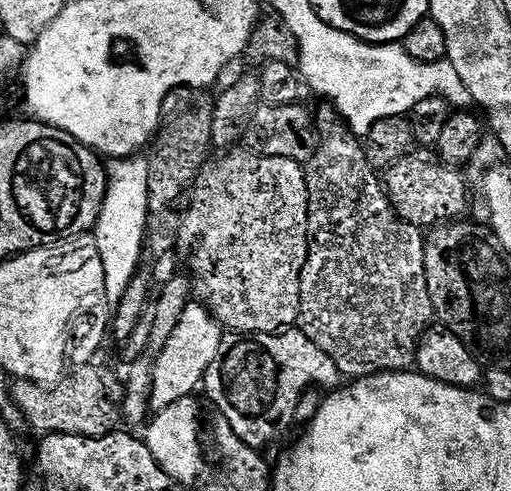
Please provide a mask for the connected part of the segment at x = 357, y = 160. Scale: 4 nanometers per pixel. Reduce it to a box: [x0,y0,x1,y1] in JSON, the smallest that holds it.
[299,126,435,378]

